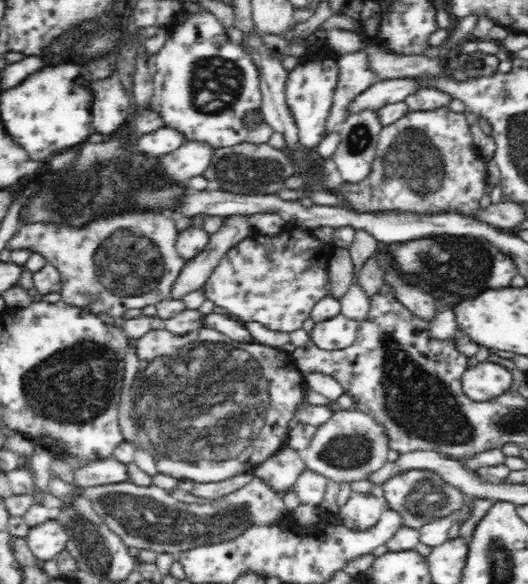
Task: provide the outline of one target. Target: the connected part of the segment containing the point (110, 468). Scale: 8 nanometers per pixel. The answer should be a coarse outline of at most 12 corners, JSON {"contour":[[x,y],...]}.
{"contour":[[114,456],[79,465],[76,485],[86,488],[129,481]]}

